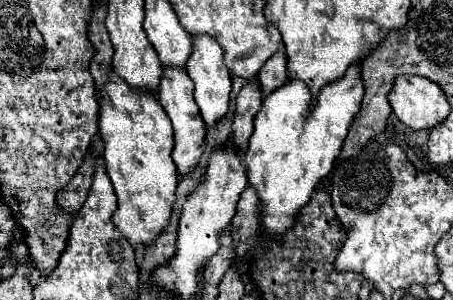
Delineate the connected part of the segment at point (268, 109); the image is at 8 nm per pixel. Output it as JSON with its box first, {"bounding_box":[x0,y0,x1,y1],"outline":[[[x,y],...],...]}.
{"bounding_box":[245,62,365,236],"outline":[[[359,62],[351,64],[341,80],[323,86],[317,96],[317,102],[313,102],[313,96],[305,88],[303,80],[289,80],[287,86],[281,86],[265,96],[261,110],[255,114],[255,130],[249,138],[245,164],[247,164],[249,186],[255,188],[261,206],[265,206],[265,228],[273,236],[281,236],[281,230],[289,228],[289,222],[293,222],[291,220],[293,214],[297,214],[297,210],[301,210],[301,206],[309,202],[309,194],[317,190],[321,178],[331,174],[335,160],[341,152],[341,146],[349,134],[349,126],[353,124],[355,116],[361,110],[363,94],[365,86],[361,80],[361,62]]]}

